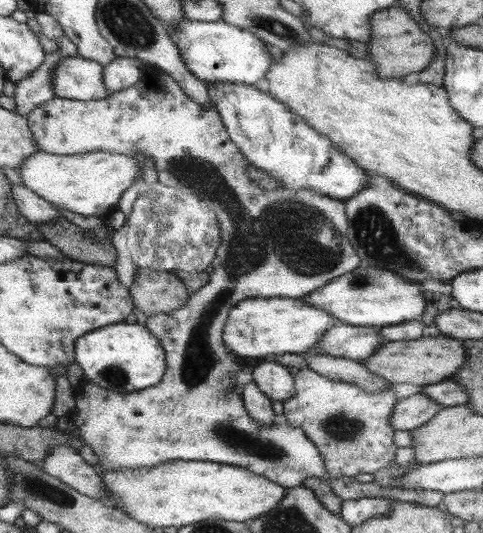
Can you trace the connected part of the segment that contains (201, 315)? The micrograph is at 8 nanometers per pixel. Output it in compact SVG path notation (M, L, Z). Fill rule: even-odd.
M146 66L141 69L141 77L137 81L136 85L126 88L125 90L119 90L115 93L111 93L101 100L91 101L72 101L69 99L63 99L56 97L52 101L41 105L41 107L34 109L33 114L28 118L30 127L32 127L32 133L36 135L37 144L39 144L42 151L53 153L56 155L78 155L91 152L107 152L117 153L125 157L134 157L137 153L142 156L149 156L155 164L155 172L157 174L157 181L161 182L161 185L173 186L185 192L186 194L193 194L196 197L207 201L207 204L215 210L218 218L218 225L221 230L221 243L216 249L216 255L213 257L212 263L208 268L209 281L200 287L195 293L188 296L188 303L180 308L177 308L169 313L157 313L146 317L147 321L145 326L149 329L149 332L153 333L153 336L157 337L160 341L161 347L165 351L166 373L161 379L159 384L152 385L151 388L145 388L131 393L113 392L113 390L106 390L97 386L89 381L84 381L83 384L73 392L74 406L68 413L69 419L77 427L78 437L82 439L84 443L87 443L91 447L93 453L98 457L98 465L101 467L101 471L117 471L117 469L135 469L143 468L149 469L155 467L157 463L165 463L169 461L211 461L213 463L221 463L225 465L241 466L243 469L250 470L254 474L261 477L268 478L269 481L276 482L277 485L284 486L285 489L292 487L299 487L303 485L304 480L317 477L327 481L327 485L331 487L331 491L339 497L343 502L345 500L361 499L363 497L383 497L385 499L399 500L403 502L415 502L428 507L436 507L440 500L444 498L443 493L439 491L427 491L427 489L403 489L398 487L382 487L373 484L373 482L360 483L353 477L341 476L340 478L331 478L327 472L325 472L324 460L320 456L319 450L313 445L312 441L305 436L305 432L301 428L294 428L289 425L287 421L278 419L275 424L267 424L267 426L259 426L253 417L249 416L249 413L245 412L244 402L240 392L236 389L235 376L237 371L241 368L240 359L234 356L231 352L225 349L223 333L224 325L227 317L230 315L230 309L241 300L248 300L253 298L268 298L268 297L286 297L286 298L301 298L308 293L315 291L317 288L321 288L323 285L332 281L336 277L343 276L346 273L353 271L358 265L361 264L360 257L357 256L356 250L352 245L352 242L348 240L347 230L348 221L347 213L344 211L344 201L330 198L325 194L319 194L313 192L313 190L291 190L287 188L280 188L279 190L267 191L262 190L249 180L247 176L248 159L244 157L238 150L235 144L228 138L225 133L225 127L216 118L217 114L213 107L204 108L198 105L197 102L191 102L189 97L186 97L177 82L173 77L169 77L167 73Z

